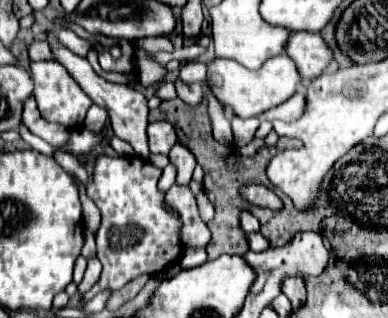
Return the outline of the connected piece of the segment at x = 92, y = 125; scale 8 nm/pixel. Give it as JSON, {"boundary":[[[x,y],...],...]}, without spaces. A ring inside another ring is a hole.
{"boundary":[[[93,104],[93,106],[89,108],[89,112],[87,112],[85,128],[93,130],[93,132],[101,132],[101,130],[105,128],[105,124],[107,124],[107,118],[109,118],[107,110],[101,108],[101,106],[95,106],[95,104]]]}

